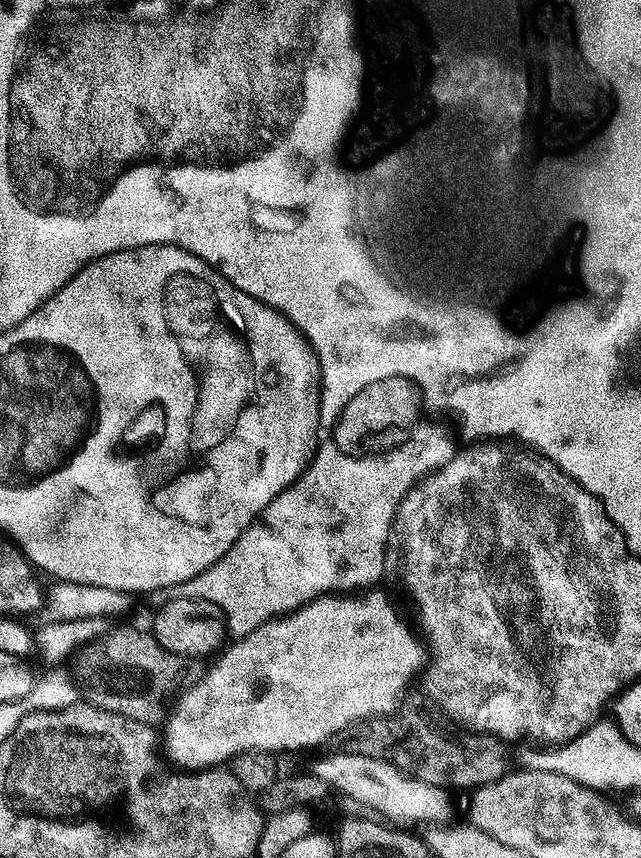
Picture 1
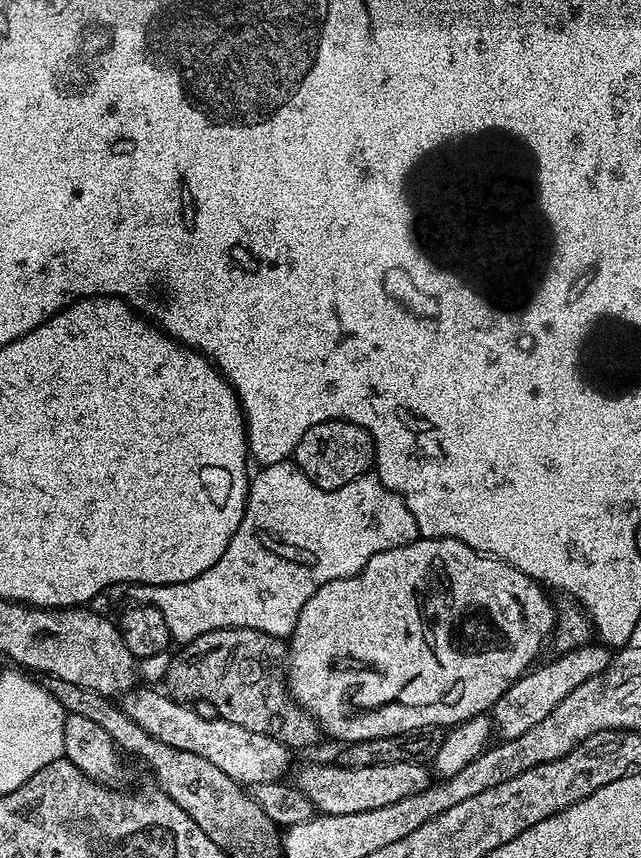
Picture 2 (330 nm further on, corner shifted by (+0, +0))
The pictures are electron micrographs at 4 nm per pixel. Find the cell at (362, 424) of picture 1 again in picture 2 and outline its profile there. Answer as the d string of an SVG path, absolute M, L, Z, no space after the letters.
M327 420L310 426L298 442L294 453L294 463L322 490L338 490L346 482L365 475L373 467L376 448L372 445L372 436L362 426L345 420Z

